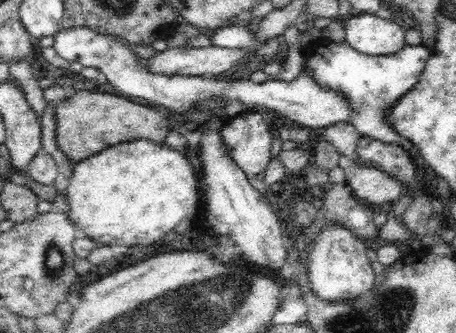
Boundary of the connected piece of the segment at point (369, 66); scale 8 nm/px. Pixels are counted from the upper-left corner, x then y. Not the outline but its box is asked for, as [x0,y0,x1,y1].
[302,37,432,151]

